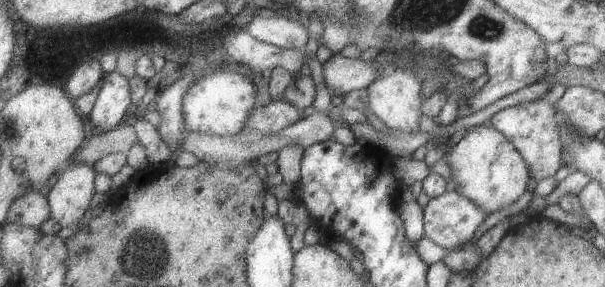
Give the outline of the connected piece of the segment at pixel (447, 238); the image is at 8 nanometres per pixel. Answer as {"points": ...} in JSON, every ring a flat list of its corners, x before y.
{"points":[[449,190,443,196,432,198,426,208,426,231,427,237,432,238,445,246,447,250,455,250,459,246,464,246,467,240,475,236,475,230,487,220,487,212,479,208,475,202,459,194,456,190]]}

